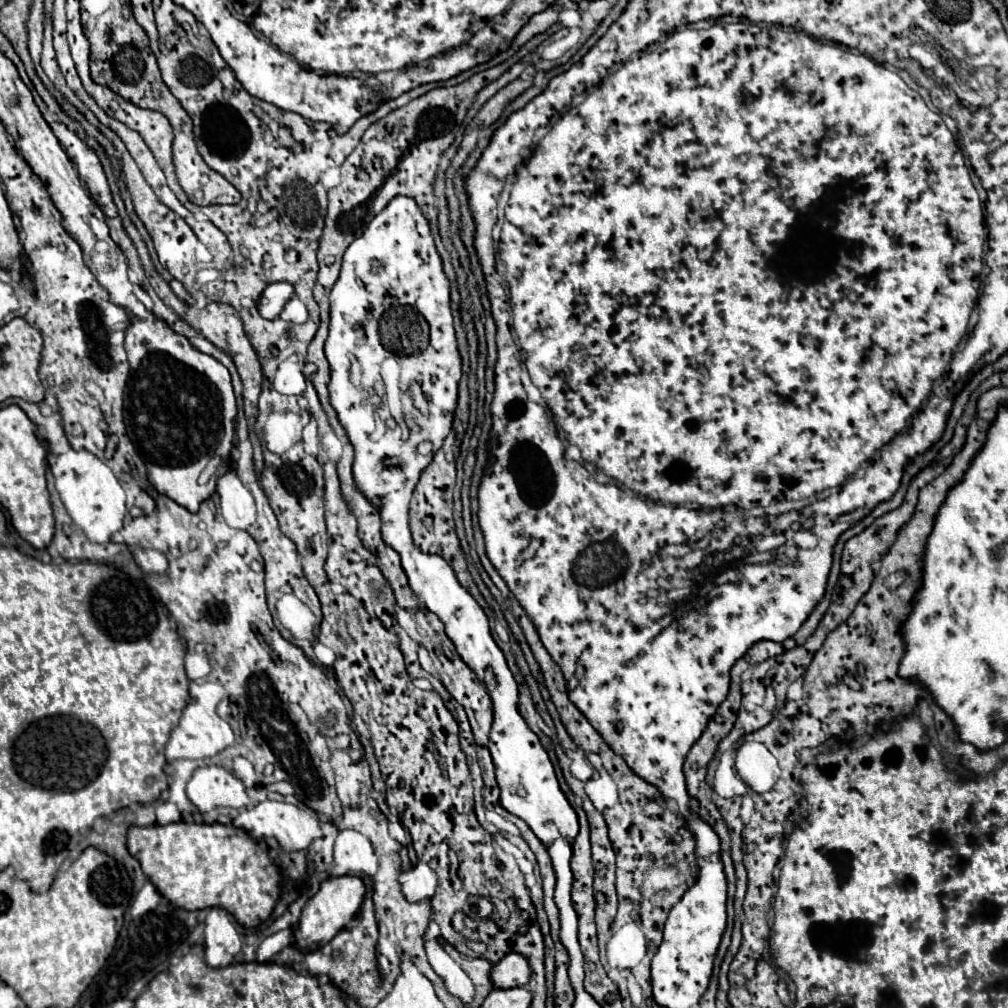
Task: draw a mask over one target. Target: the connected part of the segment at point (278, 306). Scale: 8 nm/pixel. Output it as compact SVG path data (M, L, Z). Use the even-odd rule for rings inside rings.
M279 281L279 283L271 283L267 285L267 289L261 293L261 303L257 305L259 315L265 319L275 319L279 317L281 309L285 307L285 303L293 297L293 285Z

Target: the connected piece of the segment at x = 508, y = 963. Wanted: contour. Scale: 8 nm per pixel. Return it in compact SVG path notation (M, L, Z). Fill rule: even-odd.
M509 953L503 957L503 961L495 963L489 979L497 989L511 989L511 987L521 987L529 981L531 969L529 963L523 955L519 953Z

